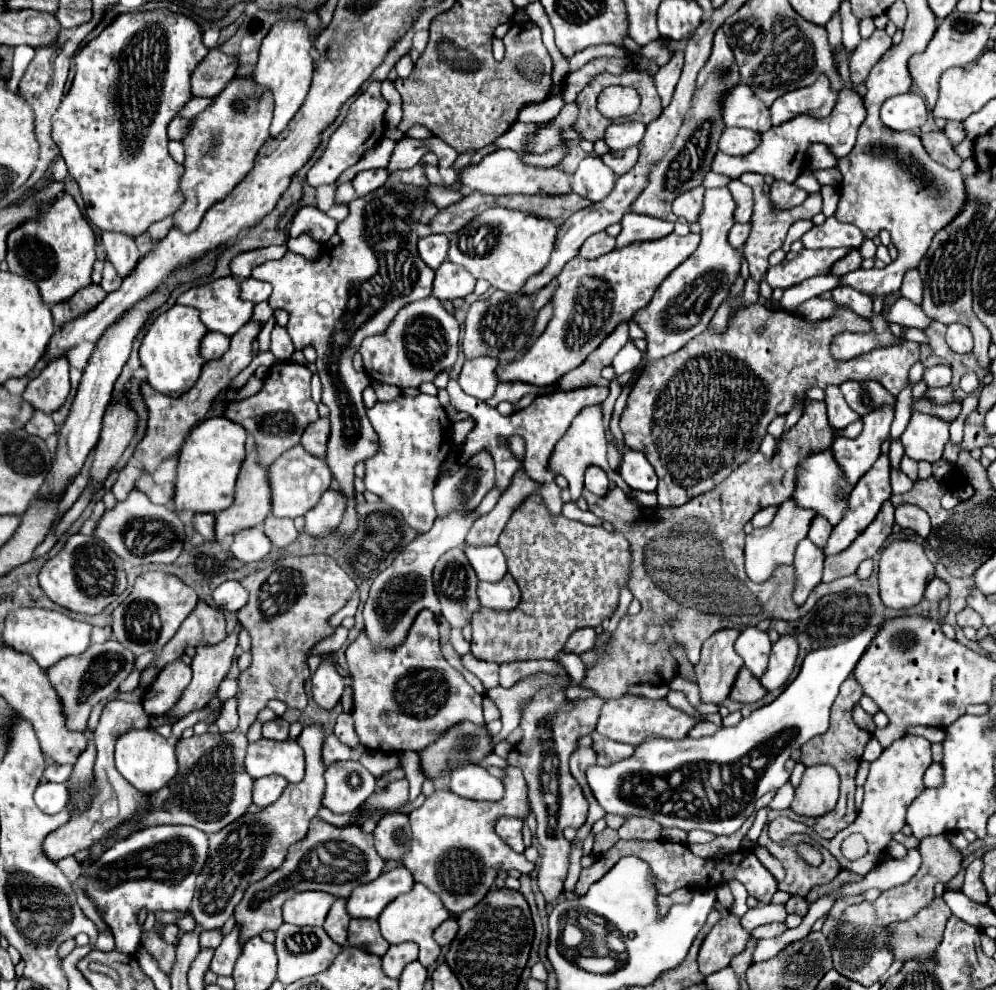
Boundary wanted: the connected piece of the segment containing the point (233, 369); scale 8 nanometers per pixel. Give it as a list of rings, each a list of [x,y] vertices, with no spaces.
[[[248,322],[246,326],[242,326],[232,336],[232,344],[230,344],[228,352],[218,360],[206,362],[202,372],[200,372],[200,378],[198,378],[196,386],[180,398],[168,398],[160,392],[152,390],[152,386],[148,386],[148,382],[140,384],[140,392],[142,392],[146,408],[148,408],[148,426],[146,426],[144,438],[140,440],[140,444],[134,450],[134,458],[142,464],[142,468],[148,474],[154,474],[154,470],[164,460],[168,460],[168,456],[174,456],[176,450],[180,450],[186,434],[194,428],[194,424],[204,420],[206,412],[210,410],[210,404],[212,404],[214,396],[218,396],[222,390],[226,390],[230,386],[230,382],[252,362],[252,340],[258,336],[258,332],[260,332],[260,326],[256,322]]]

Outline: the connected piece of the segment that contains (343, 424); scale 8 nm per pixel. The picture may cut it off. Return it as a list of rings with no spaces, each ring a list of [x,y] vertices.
[[[390,176],[384,186],[380,186],[378,190],[374,190],[362,198],[356,198],[354,202],[348,204],[350,214],[338,224],[340,244],[330,248],[328,254],[322,252],[320,258],[308,260],[308,258],[288,250],[284,254],[284,258],[264,262],[264,264],[256,266],[256,270],[252,270],[254,278],[270,282],[274,288],[270,298],[268,298],[270,308],[282,308],[290,314],[286,330],[288,330],[296,350],[302,350],[306,344],[312,344],[318,352],[316,368],[318,368],[318,374],[322,378],[322,388],[324,388],[322,402],[330,408],[330,424],[332,424],[330,438],[328,438],[326,462],[328,462],[332,474],[338,478],[340,490],[348,496],[348,508],[344,512],[342,524],[338,526],[344,536],[348,536],[352,530],[356,530],[356,510],[354,510],[354,498],[352,498],[354,496],[354,464],[358,460],[370,458],[378,450],[378,436],[366,418],[366,408],[362,402],[362,390],[370,384],[370,380],[358,378],[358,374],[352,366],[352,356],[360,348],[362,340],[366,336],[380,334],[380,330],[384,330],[384,326],[388,326],[388,322],[392,322],[392,318],[396,316],[396,312],[402,306],[430,296],[434,270],[428,268],[422,262],[422,258],[418,256],[416,222],[420,220],[420,214],[422,214],[428,200],[432,200],[438,210],[444,210],[444,208],[460,202],[462,198],[464,198],[464,192],[454,188],[454,186],[430,184],[424,192],[424,190],[418,190],[414,186],[404,184],[396,176]]]

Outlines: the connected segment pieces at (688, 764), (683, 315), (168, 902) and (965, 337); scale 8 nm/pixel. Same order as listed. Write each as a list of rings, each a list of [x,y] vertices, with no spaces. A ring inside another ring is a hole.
[[[876,628],[864,630],[864,634],[856,634],[856,638],[850,638],[848,642],[830,646],[828,650],[810,652],[804,658],[800,674],[794,682],[772,704],[754,710],[734,728],[720,728],[716,734],[698,740],[690,736],[680,740],[648,736],[636,746],[630,758],[610,766],[590,766],[586,776],[594,798],[608,814],[618,814],[624,818],[652,818],[664,828],[674,826],[684,832],[700,828],[712,834],[736,832],[754,812],[756,798],[788,782],[790,772],[786,772],[784,762],[790,758],[792,750],[828,730],[830,706],[838,694],[838,688],[852,674],[874,634]],[[708,764],[730,766],[734,772],[734,798],[722,798],[720,802],[698,802],[700,796],[706,798],[700,766]]]
[[[708,188],[704,194],[704,208],[698,216],[702,226],[702,242],[696,252],[682,262],[666,280],[660,290],[656,290],[652,302],[634,314],[634,320],[646,334],[646,352],[644,366],[654,360],[660,360],[676,350],[680,350],[688,340],[698,336],[716,314],[718,306],[728,294],[728,286],[736,280],[740,272],[740,250],[728,246],[728,230],[732,228],[732,210],[734,200],[728,188]]]
[[[150,826],[136,830],[124,840],[118,840],[112,848],[108,848],[90,868],[88,868],[88,884],[86,884],[86,894],[96,900],[98,910],[102,912],[104,922],[110,926],[116,948],[122,954],[136,954],[140,946],[140,934],[142,928],[138,924],[138,912],[148,910],[170,910],[170,912],[188,912],[190,902],[194,896],[194,882],[196,876],[200,874],[204,862],[208,858],[208,834],[194,826]]]
[[[950,324],[948,326],[948,334],[946,334],[946,342],[958,354],[966,354],[974,346],[972,332],[964,324]]]

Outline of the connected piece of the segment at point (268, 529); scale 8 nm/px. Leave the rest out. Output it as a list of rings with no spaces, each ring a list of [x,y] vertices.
[[[268,516],[264,522],[264,534],[270,538],[270,542],[276,548],[284,548],[288,544],[292,544],[298,536],[298,530],[294,526],[294,522],[290,518],[276,518],[276,516]]]

